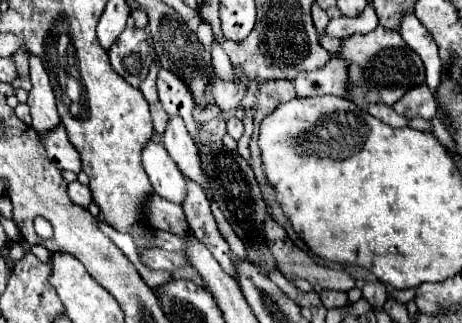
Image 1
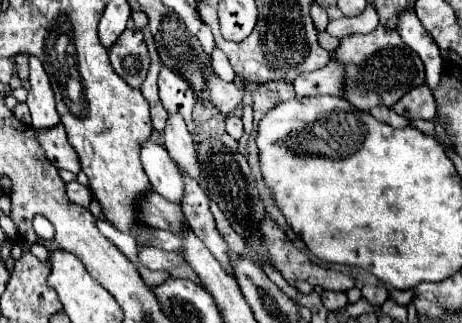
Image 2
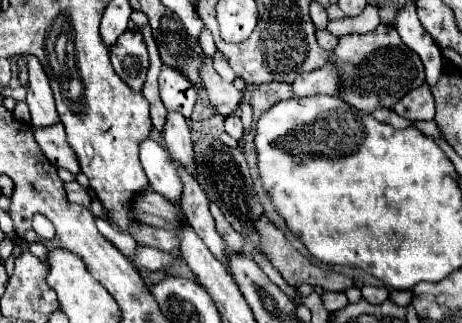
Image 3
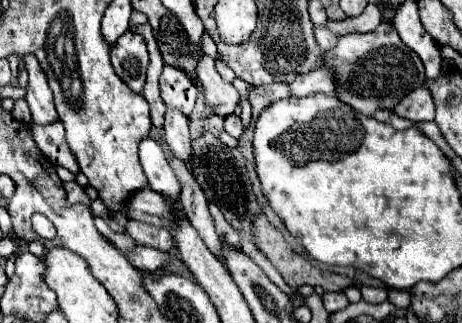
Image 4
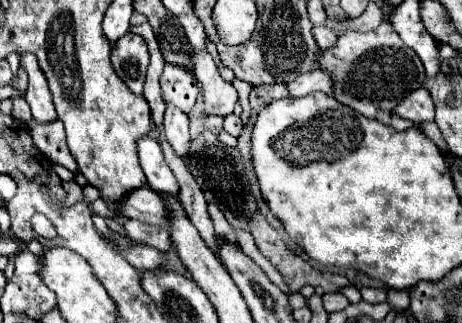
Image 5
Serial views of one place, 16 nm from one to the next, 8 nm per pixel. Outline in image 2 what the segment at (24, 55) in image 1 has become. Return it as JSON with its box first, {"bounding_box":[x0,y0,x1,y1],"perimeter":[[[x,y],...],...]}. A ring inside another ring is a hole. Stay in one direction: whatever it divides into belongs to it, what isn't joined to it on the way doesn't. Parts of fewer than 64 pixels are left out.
{"bounding_box":[14,52,28,80],"perimeter":[[[18,52],[14,56],[14,60],[16,60],[16,68],[18,68],[18,78],[20,80],[26,80],[28,78],[28,54]]]}

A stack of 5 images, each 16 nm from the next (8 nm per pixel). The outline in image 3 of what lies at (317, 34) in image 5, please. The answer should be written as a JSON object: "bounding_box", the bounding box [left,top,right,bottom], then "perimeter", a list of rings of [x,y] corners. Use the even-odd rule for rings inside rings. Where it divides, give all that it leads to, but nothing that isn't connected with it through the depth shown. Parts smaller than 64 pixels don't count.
{"bounding_box":[316,30,338,50],"perimeter":[[[316,30],[316,38],[318,38],[318,44],[320,44],[324,50],[332,50],[332,48],[336,48],[338,38],[332,36],[328,30]]]}

